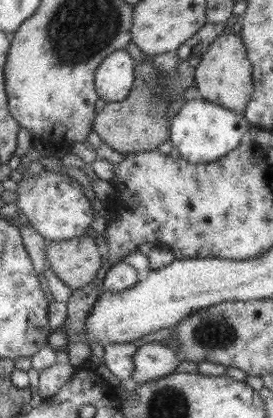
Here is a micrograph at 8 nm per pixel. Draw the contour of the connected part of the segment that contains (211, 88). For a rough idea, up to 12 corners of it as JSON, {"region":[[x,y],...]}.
{"region":[[225,31],[194,71],[199,97],[243,115],[254,87],[239,33]]}

